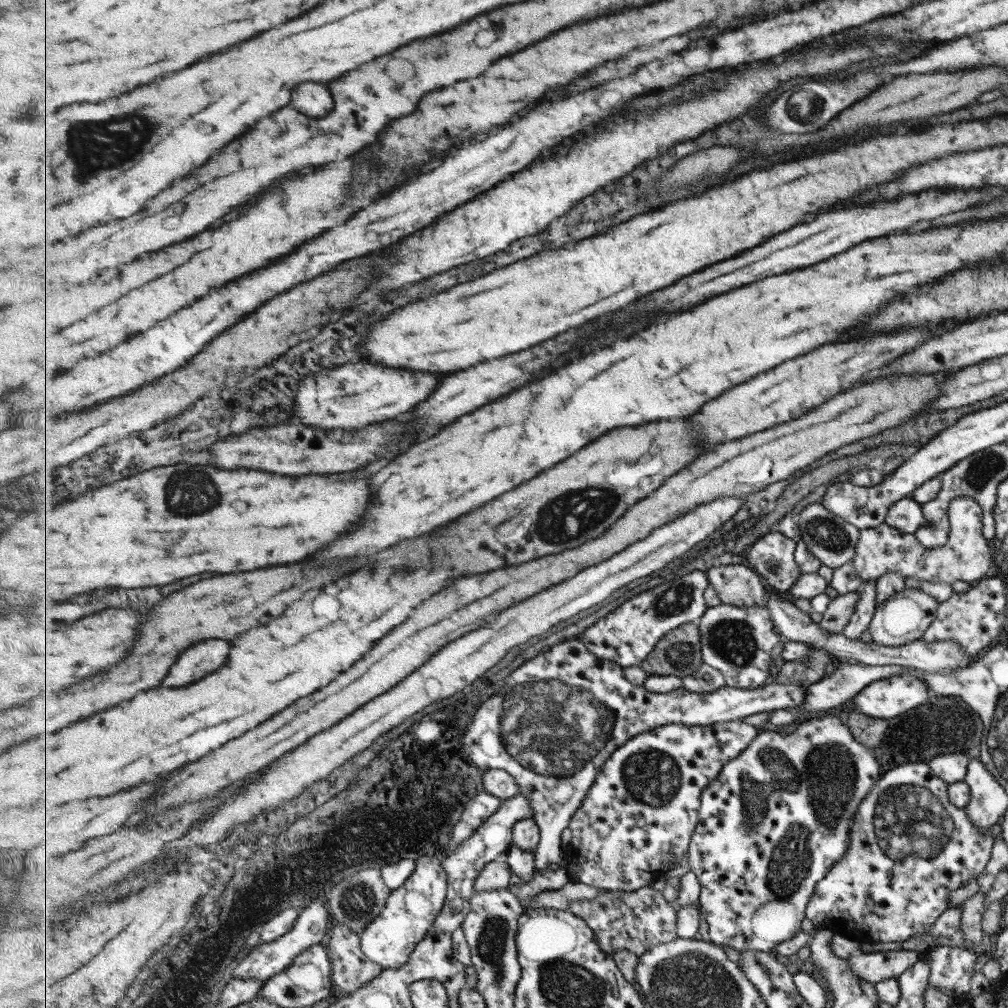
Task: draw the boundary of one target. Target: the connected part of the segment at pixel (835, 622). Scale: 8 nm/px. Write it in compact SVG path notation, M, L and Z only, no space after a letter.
M850 592L847 594L837 595L831 600L826 600L822 608L822 618L818 623L818 628L826 634L840 634L847 625L851 613L855 610L859 599L859 593Z

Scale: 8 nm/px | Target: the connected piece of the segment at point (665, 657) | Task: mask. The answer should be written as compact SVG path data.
M698 622L679 626L658 642L640 667L659 676L687 678L697 673L704 663L701 632Z

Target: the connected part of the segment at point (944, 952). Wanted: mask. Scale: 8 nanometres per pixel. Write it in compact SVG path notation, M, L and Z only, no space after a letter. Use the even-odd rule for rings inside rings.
M937 946L919 952L927 958L928 984L943 995L952 996L969 991L969 981L976 964L975 951L967 946L949 948Z

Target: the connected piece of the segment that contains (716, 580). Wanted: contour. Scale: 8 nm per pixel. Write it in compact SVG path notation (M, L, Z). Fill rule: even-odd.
M722 561L709 569L708 576L722 603L767 606L768 588L756 570Z

